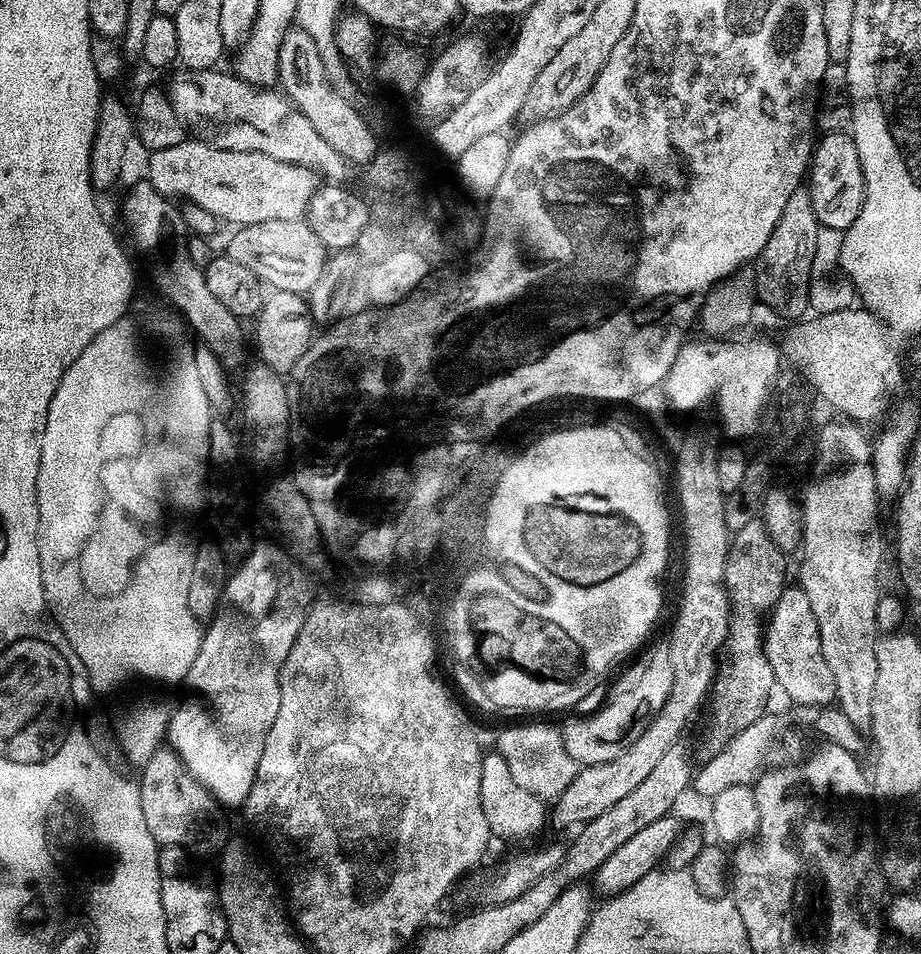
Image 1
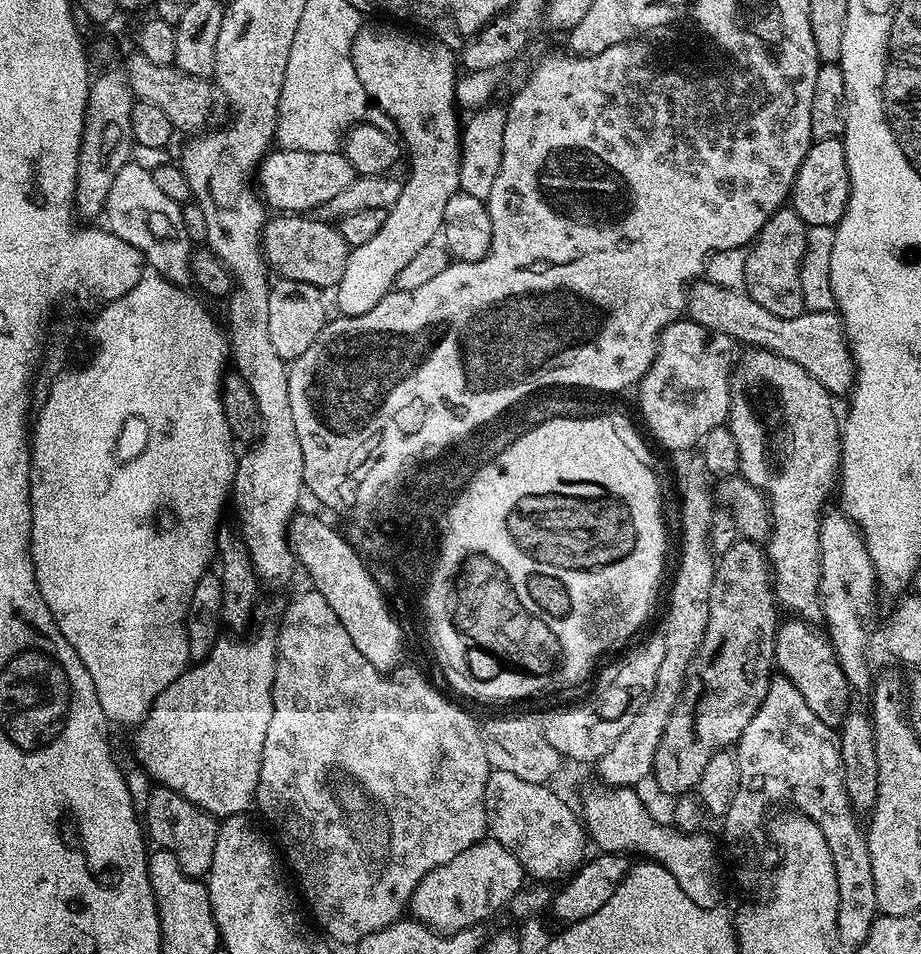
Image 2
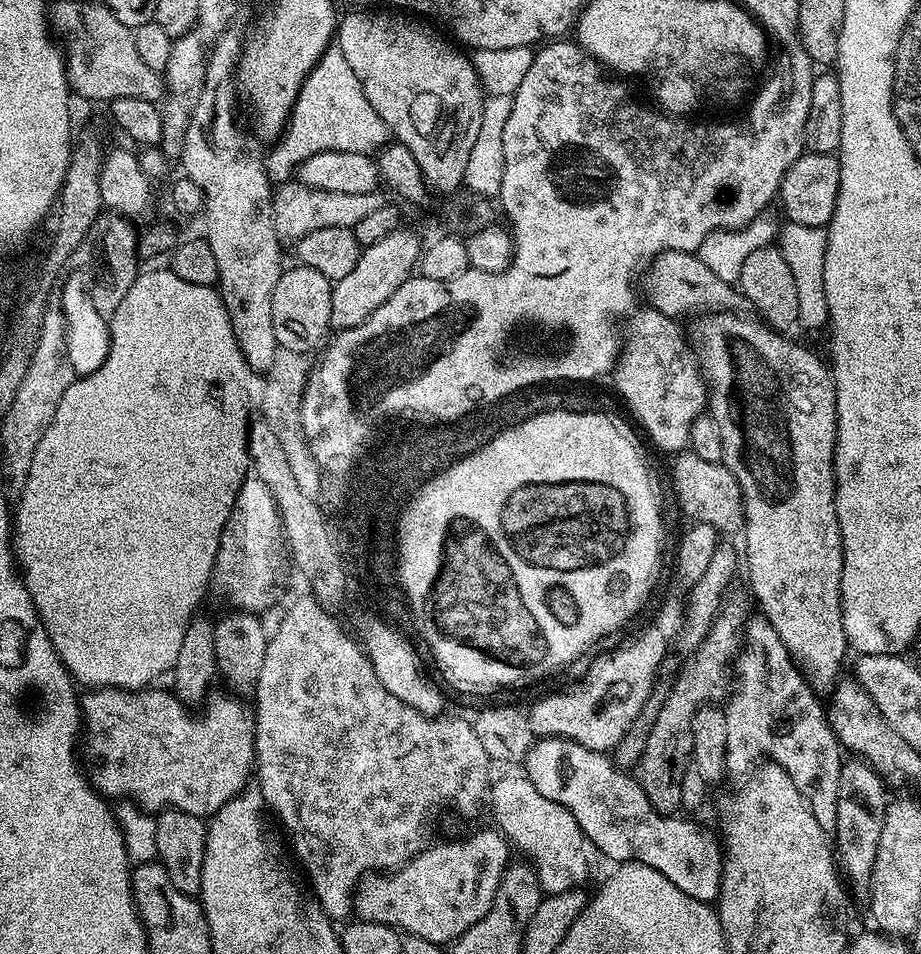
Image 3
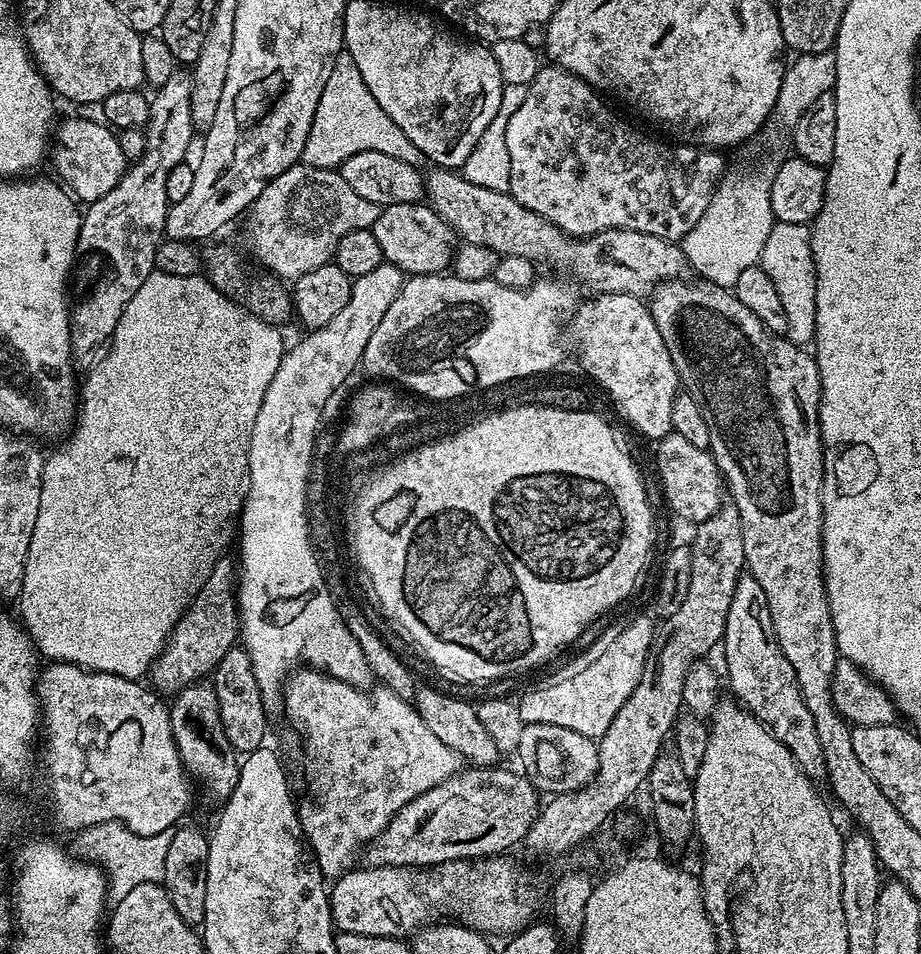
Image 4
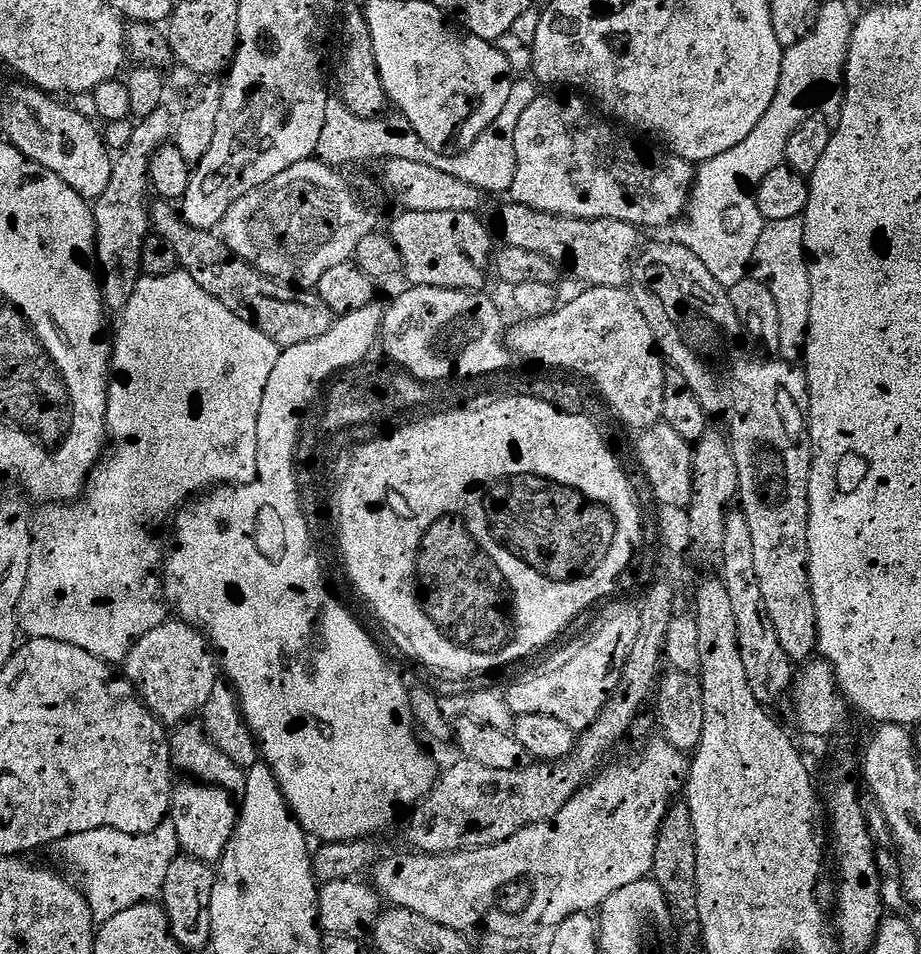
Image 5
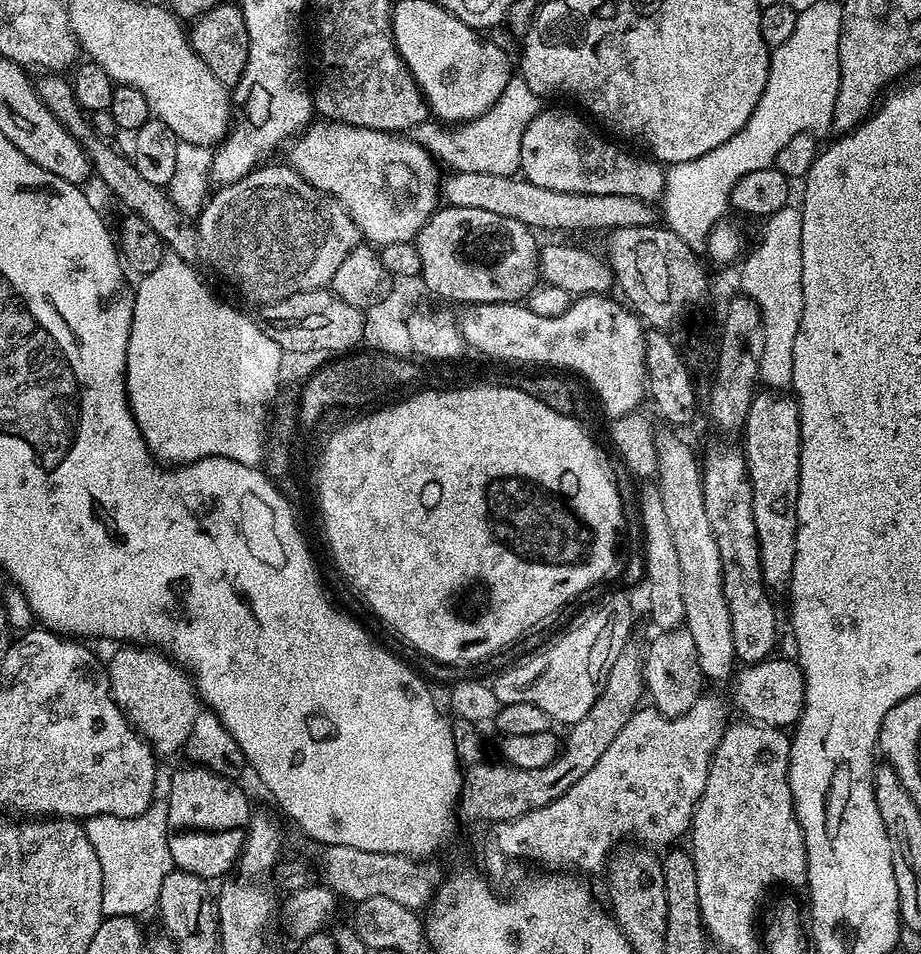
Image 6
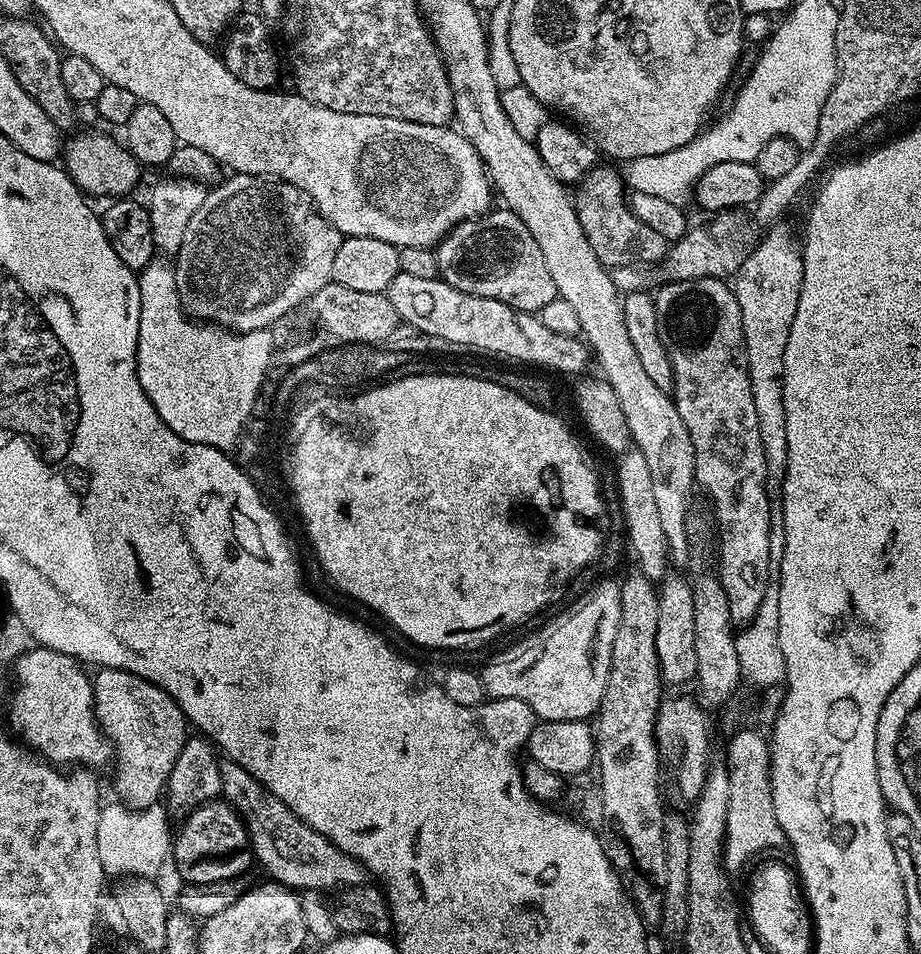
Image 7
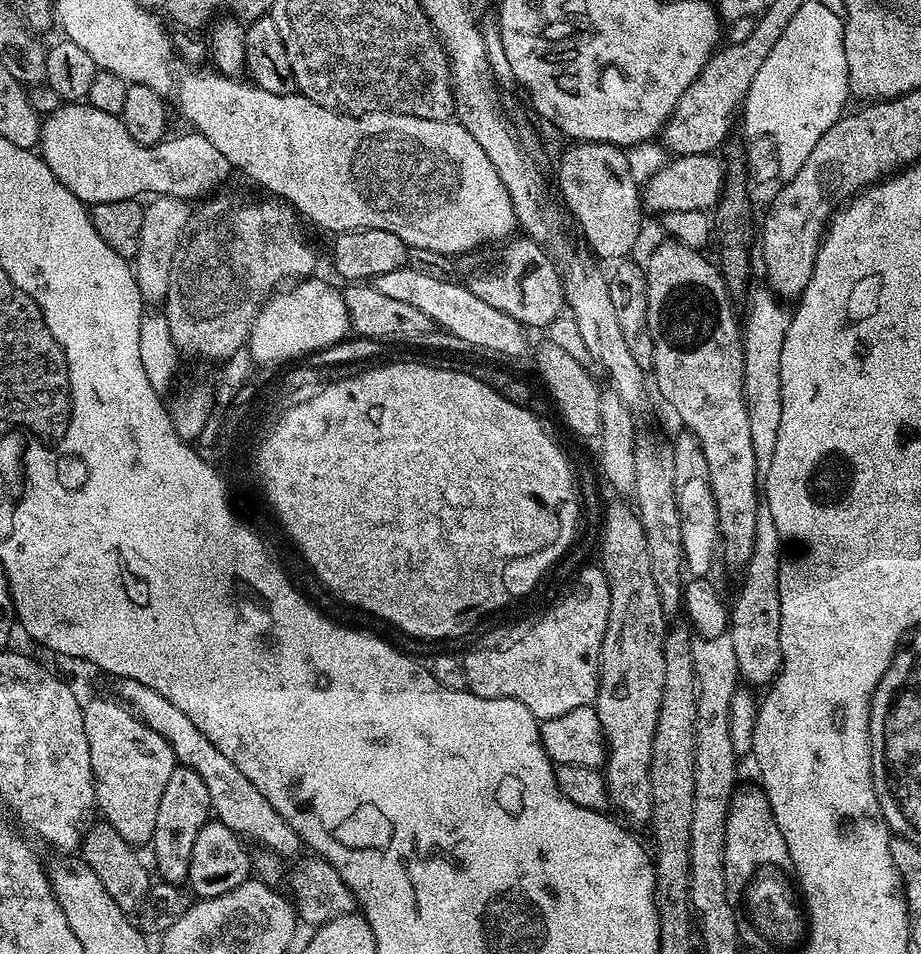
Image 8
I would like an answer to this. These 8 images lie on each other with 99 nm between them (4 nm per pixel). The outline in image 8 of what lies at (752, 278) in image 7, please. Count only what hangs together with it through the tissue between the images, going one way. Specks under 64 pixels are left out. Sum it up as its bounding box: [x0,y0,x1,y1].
[742,286,790,477]

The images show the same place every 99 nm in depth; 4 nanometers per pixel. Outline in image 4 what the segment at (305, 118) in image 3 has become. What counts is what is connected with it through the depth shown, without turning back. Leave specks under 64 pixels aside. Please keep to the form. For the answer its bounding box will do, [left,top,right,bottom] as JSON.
[303,54,402,169]

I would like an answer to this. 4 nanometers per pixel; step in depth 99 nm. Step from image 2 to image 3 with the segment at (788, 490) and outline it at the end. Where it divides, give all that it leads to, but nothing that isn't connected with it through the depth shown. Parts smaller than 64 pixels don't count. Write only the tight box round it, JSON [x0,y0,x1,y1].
[686,311,850,698]

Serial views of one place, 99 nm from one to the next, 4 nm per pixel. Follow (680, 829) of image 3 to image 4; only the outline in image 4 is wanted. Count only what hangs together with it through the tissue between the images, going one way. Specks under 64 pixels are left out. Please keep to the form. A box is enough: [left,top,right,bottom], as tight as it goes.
[515,722,598,795]

